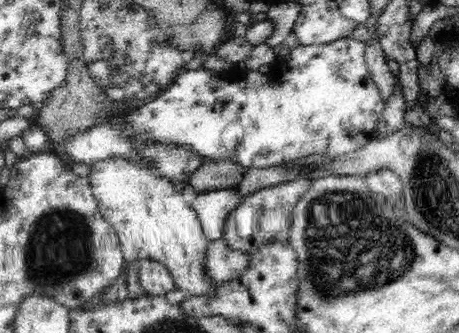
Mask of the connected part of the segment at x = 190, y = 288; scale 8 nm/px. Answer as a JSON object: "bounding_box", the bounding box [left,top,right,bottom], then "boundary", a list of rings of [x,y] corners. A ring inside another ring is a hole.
{"bounding_box":[87,155,218,297],"boundary":[[[120,155],[95,160],[87,181],[98,202],[100,214],[120,240],[126,261],[158,261],[170,272],[175,289],[185,291],[191,297],[203,295],[218,287],[216,282],[207,282],[204,278],[202,261],[209,240],[204,236],[193,208],[196,192],[192,189],[178,191],[168,178],[154,175],[148,168],[138,165],[136,159],[126,159]]]}

